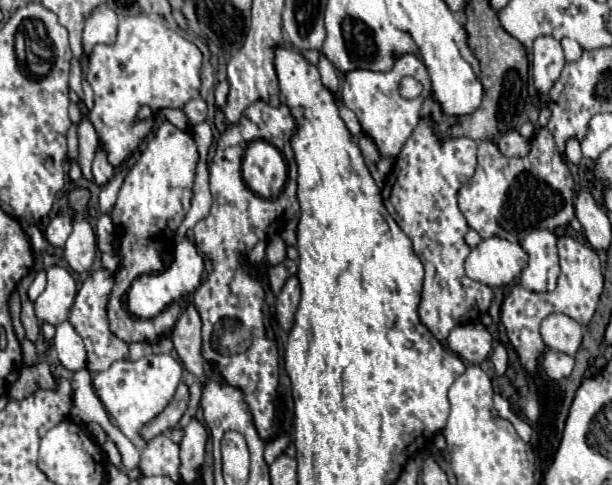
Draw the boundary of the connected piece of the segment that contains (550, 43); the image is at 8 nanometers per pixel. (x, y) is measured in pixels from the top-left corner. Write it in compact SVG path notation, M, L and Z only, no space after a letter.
M540 36L534 40L532 48L532 78L536 90L546 96L552 84L558 80L566 60L562 54L562 46L552 36Z

